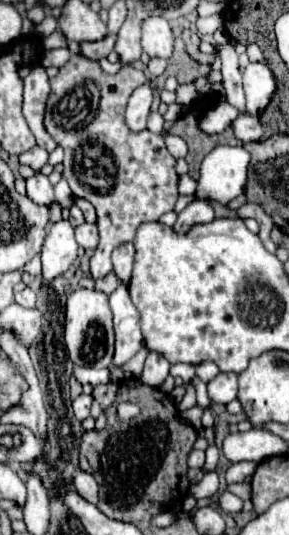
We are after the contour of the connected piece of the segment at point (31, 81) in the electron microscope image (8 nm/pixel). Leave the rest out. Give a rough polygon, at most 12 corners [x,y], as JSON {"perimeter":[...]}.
{"perimeter":[[44,66],[24,78],[24,118],[38,146],[56,142],[44,128],[50,96]]}

